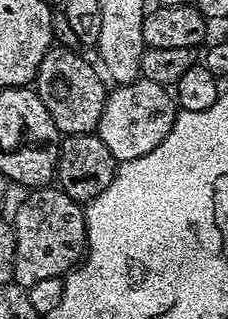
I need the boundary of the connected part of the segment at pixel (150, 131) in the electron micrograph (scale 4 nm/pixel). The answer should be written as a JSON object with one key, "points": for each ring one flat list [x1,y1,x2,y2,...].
{"points":[[142,76,125,86,116,86,105,97,102,108,102,120,98,133,102,144,110,148,110,156,114,156,117,163,138,160,138,156,146,156,146,152,154,152,162,140,174,128,174,120,178,113,175,97,169,87,154,84,154,80,146,80]]}

